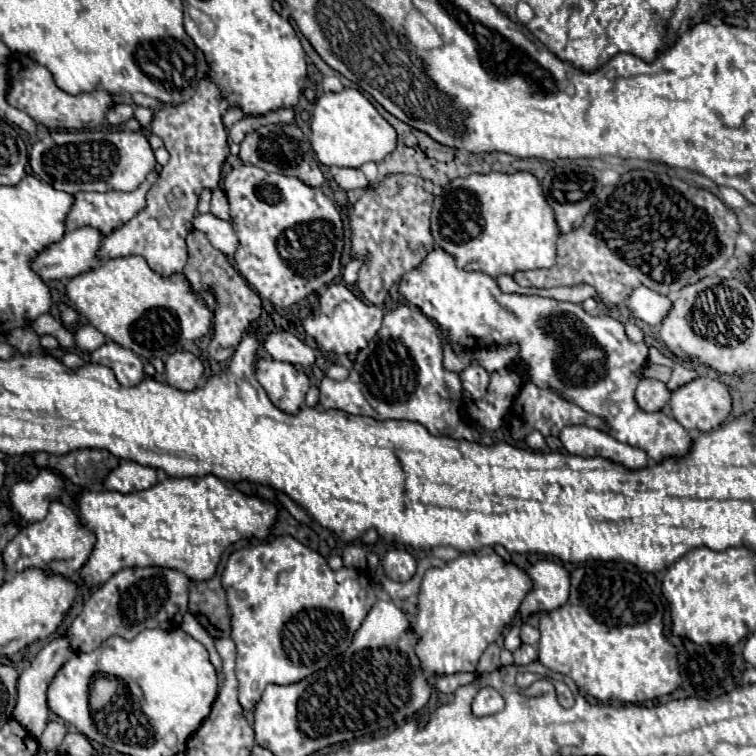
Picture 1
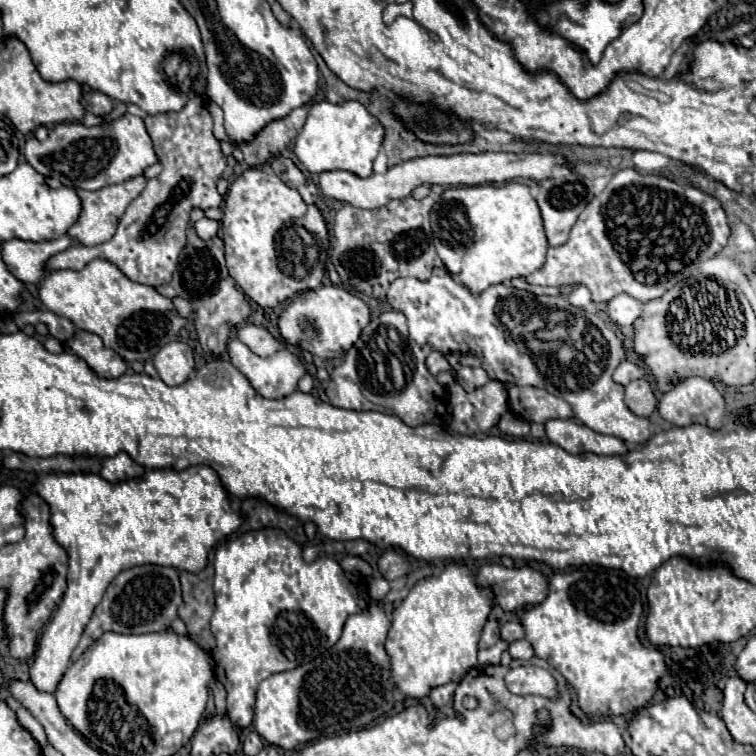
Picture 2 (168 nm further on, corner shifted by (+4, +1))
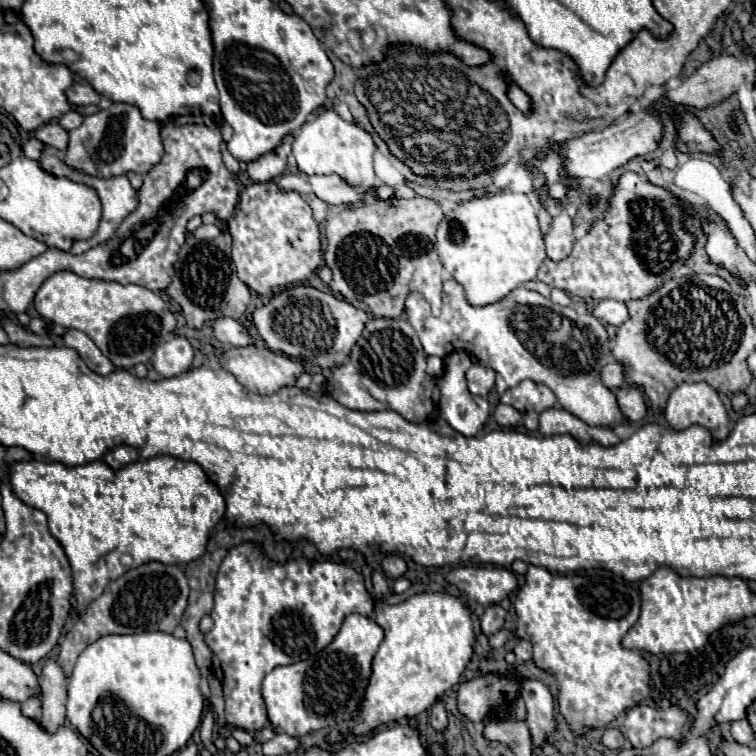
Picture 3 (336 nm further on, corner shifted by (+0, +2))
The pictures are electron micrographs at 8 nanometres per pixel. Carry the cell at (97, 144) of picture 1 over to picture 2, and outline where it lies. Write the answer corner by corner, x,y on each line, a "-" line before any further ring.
125,114
107,126
93,128
87,128
81,122
57,124
49,130
47,140
39,142
37,138
29,138
23,154
25,160
45,178
55,178
67,188
83,190
101,190
109,184
121,184
141,176
157,160
143,120
131,114

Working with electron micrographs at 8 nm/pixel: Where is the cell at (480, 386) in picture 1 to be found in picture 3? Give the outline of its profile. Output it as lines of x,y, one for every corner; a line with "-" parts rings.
471,365
467,369
467,387
473,395
487,397
487,393
495,387
495,371
483,365

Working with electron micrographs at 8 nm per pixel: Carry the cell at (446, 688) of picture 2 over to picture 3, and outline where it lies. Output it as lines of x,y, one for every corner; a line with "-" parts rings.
437,701
433,707
431,707
431,715
429,715
429,723
435,731
443,733
447,729
447,713
445,713
445,707
441,701

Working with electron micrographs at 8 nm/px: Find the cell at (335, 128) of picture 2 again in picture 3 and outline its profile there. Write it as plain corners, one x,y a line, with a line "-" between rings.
323,111
313,121
305,123
293,139
293,157
301,173
307,175
339,175
349,187
371,189
375,187
373,173
375,143
367,131
357,123
343,121
335,111

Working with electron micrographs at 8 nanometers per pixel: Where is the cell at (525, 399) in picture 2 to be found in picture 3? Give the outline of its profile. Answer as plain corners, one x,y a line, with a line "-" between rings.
523,381
517,387
505,391
499,401
515,407
517,411
535,411
535,413
555,407
555,403
557,403
557,399
549,387
533,383
533,381

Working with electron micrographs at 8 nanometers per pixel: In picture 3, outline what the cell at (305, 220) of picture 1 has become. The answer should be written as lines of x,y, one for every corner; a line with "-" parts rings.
275,181
243,187
227,228
233,237
231,259
237,273
241,281
259,295
267,295
275,287
301,283
321,265
319,227
311,215
309,203
299,193
279,191

